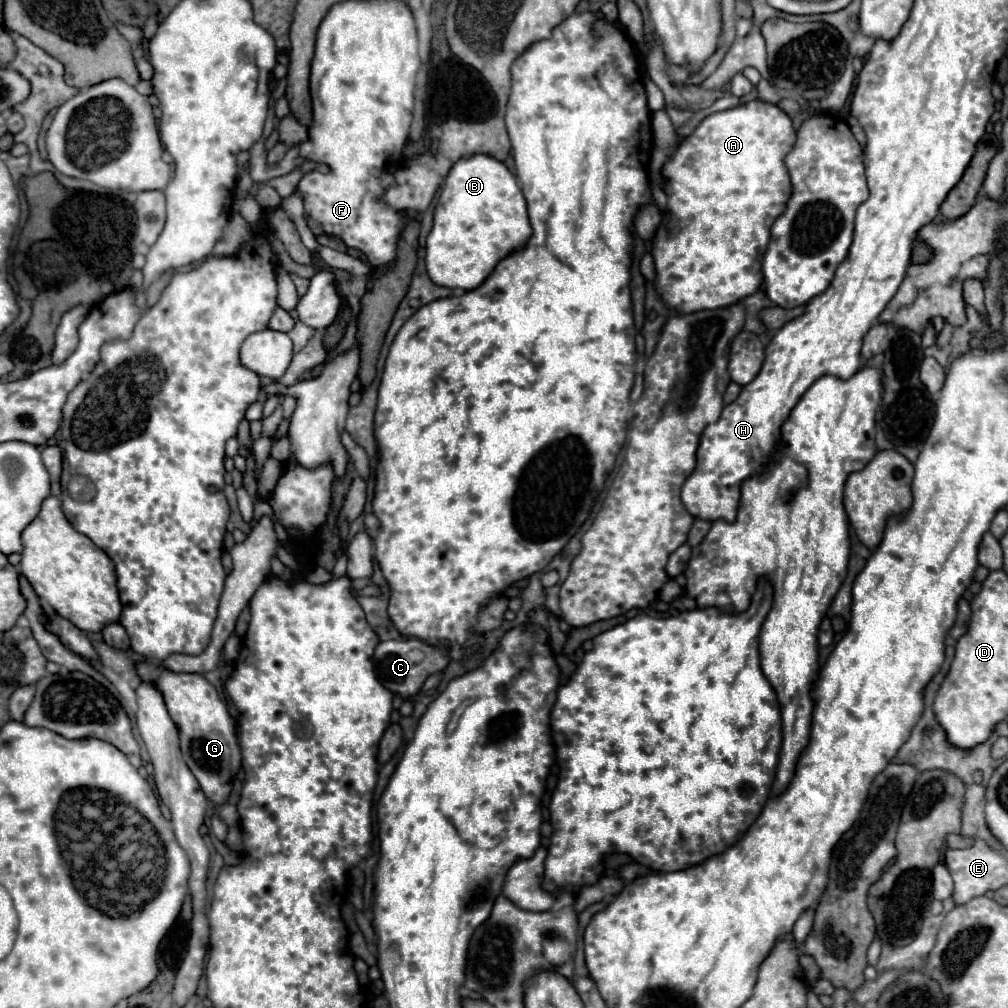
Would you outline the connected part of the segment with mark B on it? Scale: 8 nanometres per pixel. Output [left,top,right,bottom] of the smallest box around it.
[425,154,531,290]

